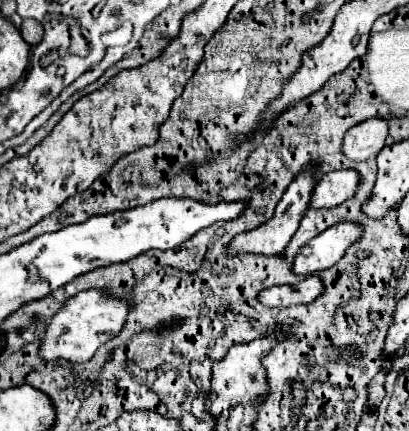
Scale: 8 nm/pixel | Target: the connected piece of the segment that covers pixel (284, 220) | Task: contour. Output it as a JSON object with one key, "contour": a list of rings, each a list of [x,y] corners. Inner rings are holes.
{"contour":[[[308,166],[306,172],[300,174],[300,176],[288,186],[286,194],[282,196],[280,204],[276,206],[274,216],[272,216],[268,222],[260,224],[258,228],[250,230],[250,232],[242,232],[242,234],[238,234],[238,236],[230,242],[230,246],[226,248],[226,256],[240,256],[240,254],[276,256],[276,254],[280,254],[280,252],[286,248],[286,244],[290,242],[290,238],[294,236],[294,232],[298,230],[298,222],[300,222],[304,210],[308,208],[308,200],[310,200],[310,192],[312,192],[312,188],[314,188],[314,178],[312,178],[312,174],[310,174],[310,166]]]}

